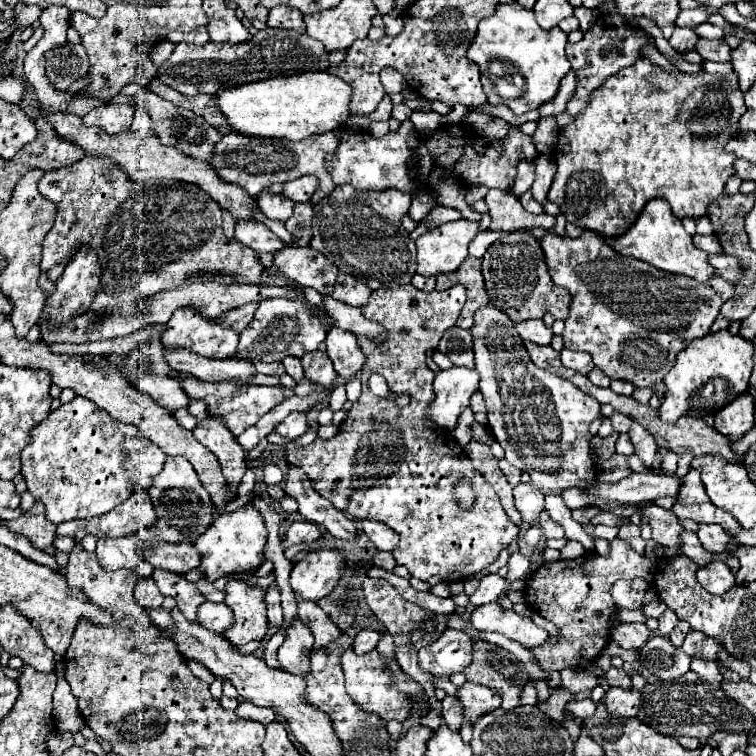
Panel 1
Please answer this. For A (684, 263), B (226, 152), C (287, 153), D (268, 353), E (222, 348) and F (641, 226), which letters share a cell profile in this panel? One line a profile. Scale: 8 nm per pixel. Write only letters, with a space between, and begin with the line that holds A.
A F
B C
D
E

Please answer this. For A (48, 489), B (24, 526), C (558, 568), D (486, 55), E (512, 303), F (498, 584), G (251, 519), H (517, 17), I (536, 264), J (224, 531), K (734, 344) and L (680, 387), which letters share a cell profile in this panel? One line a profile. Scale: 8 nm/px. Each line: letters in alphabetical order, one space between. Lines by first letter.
A
B
C
D H
E I
F
G J
K L

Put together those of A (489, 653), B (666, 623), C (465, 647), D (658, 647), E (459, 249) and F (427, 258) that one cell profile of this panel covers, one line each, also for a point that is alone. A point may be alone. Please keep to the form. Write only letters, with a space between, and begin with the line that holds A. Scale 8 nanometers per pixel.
A
B
C
D
E F

